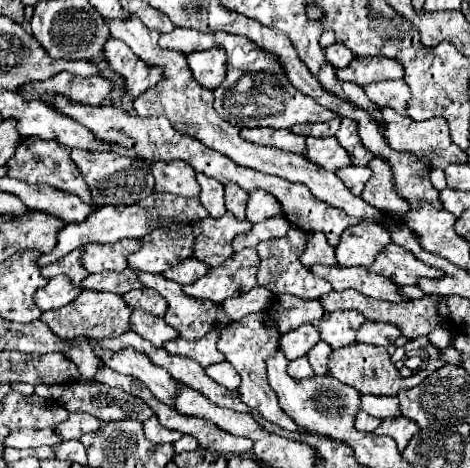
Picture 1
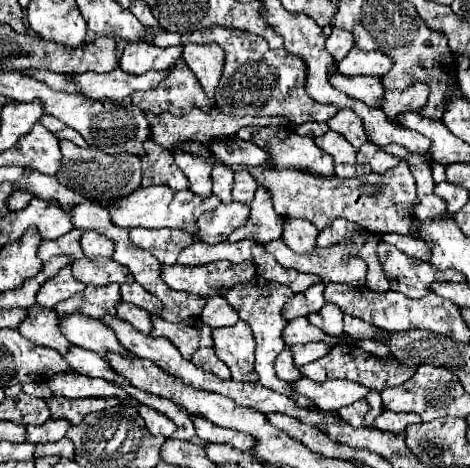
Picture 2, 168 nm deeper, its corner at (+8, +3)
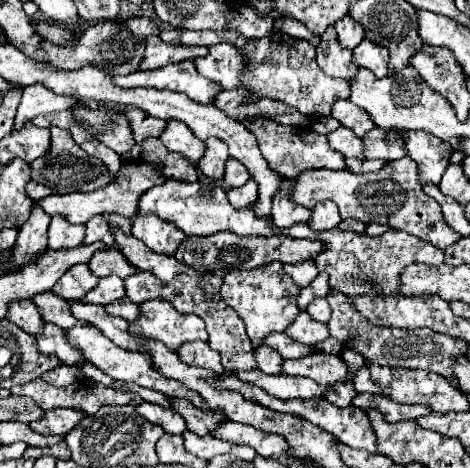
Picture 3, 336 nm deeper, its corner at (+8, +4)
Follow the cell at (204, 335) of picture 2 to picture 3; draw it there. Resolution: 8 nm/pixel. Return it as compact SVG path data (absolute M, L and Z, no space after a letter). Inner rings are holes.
M150 299L140 305L140 311L140 319L130 323L132 333L164 341L172 351L188 341L208 341L204 321L194 313L178 313L168 301Z

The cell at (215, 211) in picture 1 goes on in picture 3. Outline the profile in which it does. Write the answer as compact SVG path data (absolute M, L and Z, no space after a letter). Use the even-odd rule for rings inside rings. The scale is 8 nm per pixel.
M168 121L168 129L160 135L160 141L168 151L182 153L196 169L200 157L204 157L204 143L180 121Z

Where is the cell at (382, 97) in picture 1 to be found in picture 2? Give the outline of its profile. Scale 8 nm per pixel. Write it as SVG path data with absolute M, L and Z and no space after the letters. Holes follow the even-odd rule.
M338 70L330 74L330 84L344 94L366 102L368 106L378 106L380 108L380 98L384 94L384 86L380 84L380 78L372 76L344 76Z

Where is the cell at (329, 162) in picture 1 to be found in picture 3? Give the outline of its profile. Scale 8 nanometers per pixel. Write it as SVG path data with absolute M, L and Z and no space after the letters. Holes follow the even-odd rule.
M338 127L336 131L328 133L328 145L342 153L344 157L356 157L356 159L364 159L364 151L362 151L362 139L358 139L350 129L346 127Z

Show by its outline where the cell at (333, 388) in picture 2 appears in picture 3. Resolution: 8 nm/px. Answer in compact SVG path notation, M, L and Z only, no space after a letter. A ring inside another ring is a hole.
M242 371L236 373L242 381L250 381L274 397L280 399L310 399L310 397L324 397L328 385L316 385L316 381L306 377L290 377L290 375L266 375L260 371Z

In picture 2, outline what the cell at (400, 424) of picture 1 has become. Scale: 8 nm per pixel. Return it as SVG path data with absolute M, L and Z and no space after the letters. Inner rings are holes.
M384 412L380 418L376 418L376 428L378 430L386 430L386 432L396 432L396 434L404 434L408 424L416 424L422 422L422 418L418 414L398 414L398 412Z

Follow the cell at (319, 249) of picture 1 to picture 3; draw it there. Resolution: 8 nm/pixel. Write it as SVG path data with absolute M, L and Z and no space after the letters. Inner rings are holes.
M282 179L282 185L280 185L280 191L276 193L274 197L274 203L272 203L272 221L278 229L288 229L290 225L294 223L308 223L308 217L312 211L308 211L306 207L300 207L300 205L294 205L290 199L288 199L288 193L292 189L292 181L290 179Z

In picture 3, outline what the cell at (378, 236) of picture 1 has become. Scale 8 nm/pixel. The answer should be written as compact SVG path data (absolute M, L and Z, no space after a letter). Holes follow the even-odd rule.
M322 201L316 205L316 209L312 209L312 217L308 221L308 225L312 227L312 231L328 231L332 227L336 227L342 221L336 203L332 201Z

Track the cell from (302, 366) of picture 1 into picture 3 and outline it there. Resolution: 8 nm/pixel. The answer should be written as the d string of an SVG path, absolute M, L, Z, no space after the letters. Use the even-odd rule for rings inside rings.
M262 345L260 349L256 349L256 361L258 361L258 369L262 373L266 373L266 375L282 375L284 359L274 349L268 349L268 345Z

